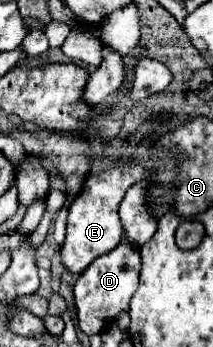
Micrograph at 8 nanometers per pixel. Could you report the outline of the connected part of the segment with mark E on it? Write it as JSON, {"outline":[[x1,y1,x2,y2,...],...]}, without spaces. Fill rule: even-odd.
{"outline":[[95,159,93,161,93,175,85,181,83,193,73,201,69,209,69,219,67,219,67,239,61,247,61,263,65,269,71,273,79,275,83,273,97,257,113,251,121,239,123,231,119,231,119,203,125,197,125,191,135,185,137,181,147,179,149,171,141,169,139,165,127,165,127,163,115,163,107,159]]}

